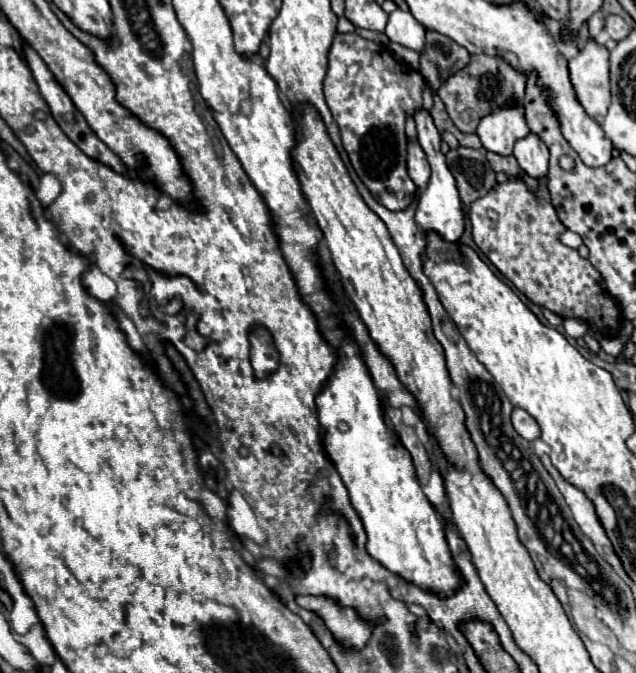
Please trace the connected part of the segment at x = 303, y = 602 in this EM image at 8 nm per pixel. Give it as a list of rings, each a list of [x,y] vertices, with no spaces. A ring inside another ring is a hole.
[[[297,596],[299,606],[319,614],[327,628],[333,632],[335,640],[349,648],[363,648],[373,632],[373,624],[359,618],[353,608],[343,608],[341,604],[325,596]]]

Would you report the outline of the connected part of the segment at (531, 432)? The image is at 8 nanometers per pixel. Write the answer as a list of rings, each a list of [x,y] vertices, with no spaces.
[[[515,408],[515,410],[513,410],[511,420],[513,420],[513,426],[515,426],[517,434],[519,434],[519,436],[523,436],[525,440],[529,440],[529,442],[531,442],[531,440],[537,440],[537,438],[541,436],[541,428],[539,428],[537,420],[535,420],[533,416],[529,416],[525,410]]]

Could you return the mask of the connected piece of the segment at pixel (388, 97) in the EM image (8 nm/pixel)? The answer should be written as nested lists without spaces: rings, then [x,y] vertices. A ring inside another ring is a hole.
[[[337,34],[329,52],[329,70],[323,82],[327,106],[339,124],[343,148],[349,160],[371,190],[389,210],[403,210],[411,204],[417,186],[407,174],[405,114],[415,114],[423,106],[423,76],[413,68],[403,68],[391,52],[359,34]]]

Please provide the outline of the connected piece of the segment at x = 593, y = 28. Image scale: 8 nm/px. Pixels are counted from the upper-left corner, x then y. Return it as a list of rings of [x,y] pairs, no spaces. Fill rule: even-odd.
[[[595,12],[595,14],[587,20],[587,26],[589,26],[589,36],[595,38],[595,36],[603,30],[603,26],[605,26],[605,16],[603,16],[603,12]]]

